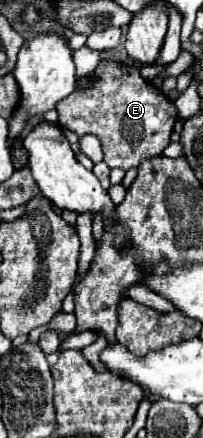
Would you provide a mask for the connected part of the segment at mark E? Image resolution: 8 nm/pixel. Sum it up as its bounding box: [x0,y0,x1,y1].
[57,59,177,171]

